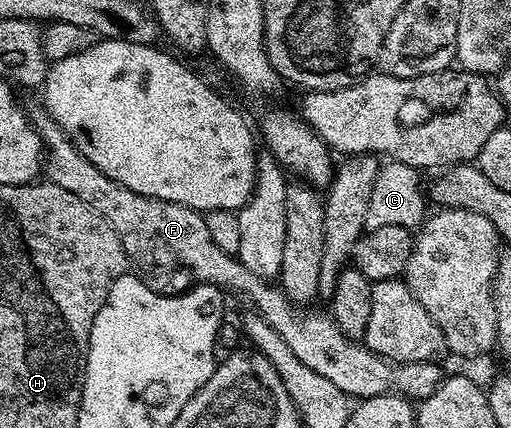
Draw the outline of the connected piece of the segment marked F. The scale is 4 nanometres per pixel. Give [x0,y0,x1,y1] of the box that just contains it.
[36,116,444,400]

